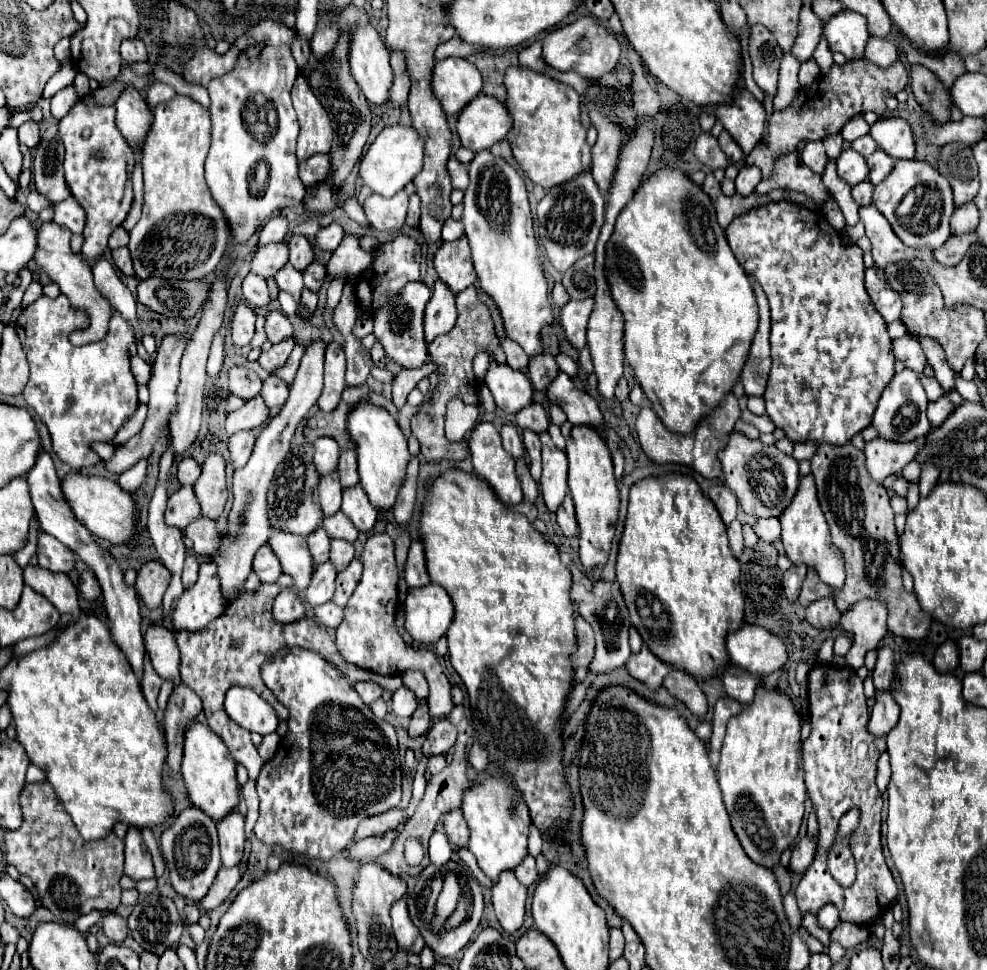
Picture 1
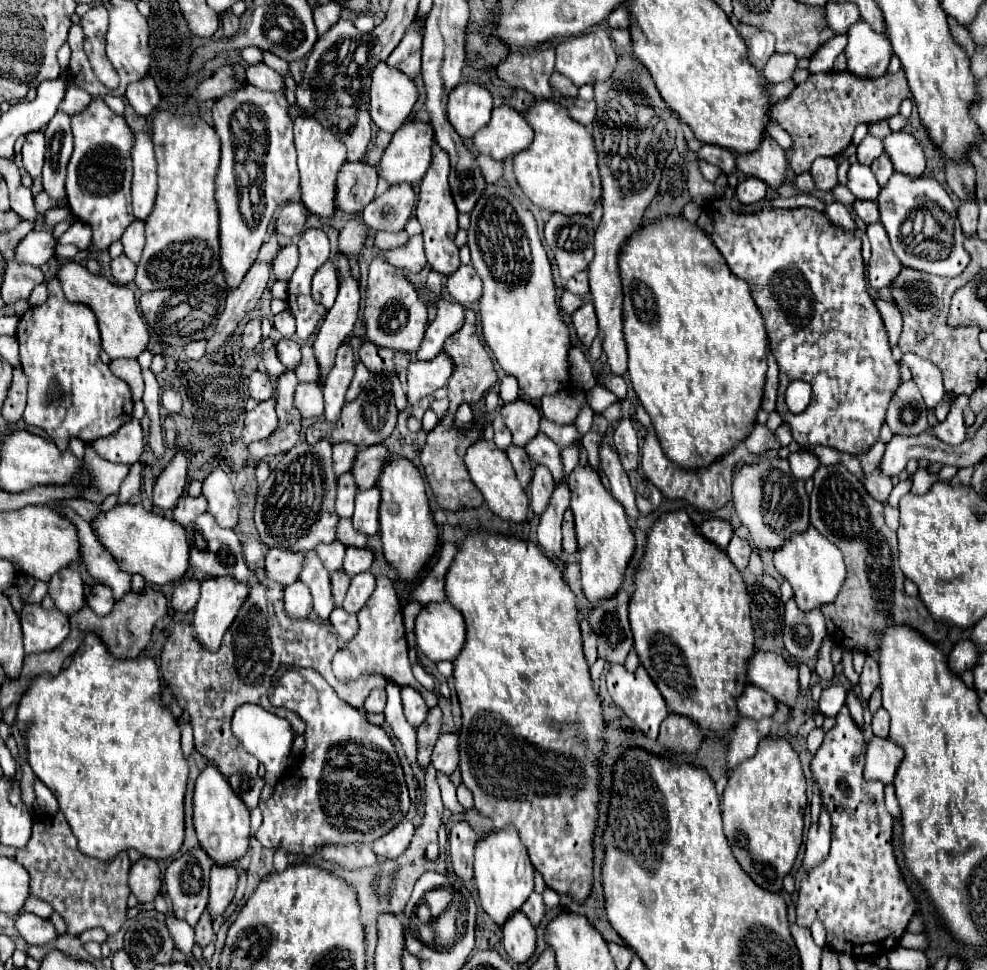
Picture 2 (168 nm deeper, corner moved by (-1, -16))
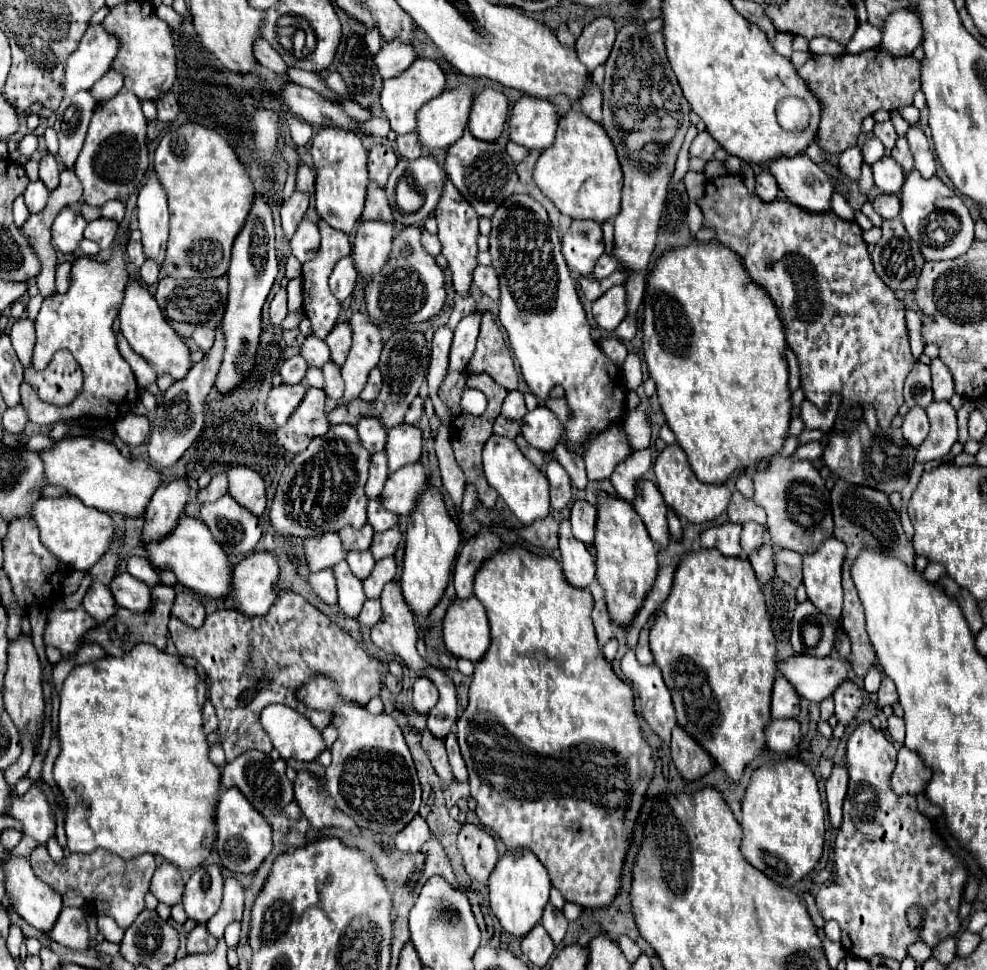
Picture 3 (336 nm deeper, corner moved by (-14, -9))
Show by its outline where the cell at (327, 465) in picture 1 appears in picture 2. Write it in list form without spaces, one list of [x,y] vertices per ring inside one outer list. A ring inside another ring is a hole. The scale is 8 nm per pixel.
[[[334,444],[334,472],[338,476],[348,472],[354,464],[356,454],[358,448],[354,448],[354,444]]]

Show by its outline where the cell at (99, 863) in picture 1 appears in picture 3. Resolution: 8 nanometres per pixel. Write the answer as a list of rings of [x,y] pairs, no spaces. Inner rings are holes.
[[[37,845],[29,857],[31,867],[35,871],[35,875],[45,881],[47,885],[51,885],[57,893],[67,893],[71,889],[81,891],[81,895],[85,897],[85,901],[93,907],[93,911],[97,915],[109,915],[115,919],[115,923],[123,929],[127,929],[135,917],[145,909],[145,893],[149,891],[149,881],[155,873],[155,859],[151,853],[143,853],[135,859],[121,859],[115,857],[107,851],[93,851],[93,853],[71,853],[67,859],[63,859],[61,863],[53,861],[47,847],[45,845]]]

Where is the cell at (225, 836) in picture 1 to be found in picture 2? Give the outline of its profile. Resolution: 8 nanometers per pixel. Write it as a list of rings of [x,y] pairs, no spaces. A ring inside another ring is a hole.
[[[212,866],[208,912],[210,912],[210,916],[214,916],[214,920],[230,904],[234,892],[236,892],[236,884],[238,884],[238,874],[232,866]]]

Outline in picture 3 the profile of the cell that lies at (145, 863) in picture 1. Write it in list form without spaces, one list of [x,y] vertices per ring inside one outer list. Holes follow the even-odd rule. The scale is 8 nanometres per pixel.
[[[163,861],[157,869],[155,869],[155,875],[151,879],[151,893],[167,903],[169,907],[179,903],[181,901],[181,895],[183,895],[183,879],[179,875],[179,869],[167,861]]]

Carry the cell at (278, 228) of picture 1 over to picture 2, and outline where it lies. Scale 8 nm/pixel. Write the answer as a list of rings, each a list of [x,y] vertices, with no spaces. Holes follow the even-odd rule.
[[[290,200],[278,212],[276,230],[284,238],[294,238],[304,230],[304,222],[306,222],[306,206],[302,204],[302,200]]]

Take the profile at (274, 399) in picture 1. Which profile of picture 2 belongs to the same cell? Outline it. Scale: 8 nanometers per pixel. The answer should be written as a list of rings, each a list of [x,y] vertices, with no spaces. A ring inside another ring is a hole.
[[[300,382],[298,384],[298,388],[296,388],[296,408],[300,410],[304,420],[322,416],[324,400],[322,400],[322,390],[320,390],[318,382],[314,382],[314,384]]]

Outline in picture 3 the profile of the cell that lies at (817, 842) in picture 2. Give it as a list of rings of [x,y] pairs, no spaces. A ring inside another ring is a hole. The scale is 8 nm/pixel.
[[[837,763],[831,777],[827,779],[827,807],[829,807],[829,823],[833,829],[841,827],[841,805],[847,793],[847,769],[843,763]]]

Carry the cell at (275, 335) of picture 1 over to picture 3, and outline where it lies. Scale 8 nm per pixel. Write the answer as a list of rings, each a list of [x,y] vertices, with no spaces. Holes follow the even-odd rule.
[[[313,335],[305,337],[305,341],[301,343],[301,351],[299,353],[313,367],[323,367],[329,361],[329,355],[331,355],[327,345],[321,339],[313,337]]]

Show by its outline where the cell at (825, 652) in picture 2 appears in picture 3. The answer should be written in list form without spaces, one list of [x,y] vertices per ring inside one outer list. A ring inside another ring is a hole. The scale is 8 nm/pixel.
[[[845,679],[845,681],[835,689],[833,699],[835,699],[835,717],[839,719],[839,723],[847,725],[849,721],[855,719],[863,695],[861,695],[861,689],[859,689],[853,681],[847,681],[847,679]]]

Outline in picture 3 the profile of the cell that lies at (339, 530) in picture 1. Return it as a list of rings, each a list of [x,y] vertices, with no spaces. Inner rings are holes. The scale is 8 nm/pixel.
[[[369,501],[367,505],[367,523],[373,527],[375,533],[381,533],[381,531],[387,531],[391,527],[395,527],[399,521],[399,517],[395,517],[393,513],[387,513],[381,505],[381,501]]]

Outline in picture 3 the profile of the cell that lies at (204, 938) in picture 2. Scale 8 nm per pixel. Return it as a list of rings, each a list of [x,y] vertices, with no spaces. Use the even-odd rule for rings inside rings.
[[[199,923],[189,935],[187,935],[187,951],[189,953],[213,953],[217,947],[217,939],[207,931],[203,923]]]

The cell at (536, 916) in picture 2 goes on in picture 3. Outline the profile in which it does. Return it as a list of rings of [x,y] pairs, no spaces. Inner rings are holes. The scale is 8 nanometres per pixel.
[[[547,903],[547,907],[543,909],[543,917],[541,917],[541,925],[547,929],[547,933],[551,935],[551,939],[555,943],[561,943],[567,931],[567,919],[563,915],[563,911],[555,909],[551,903]]]

